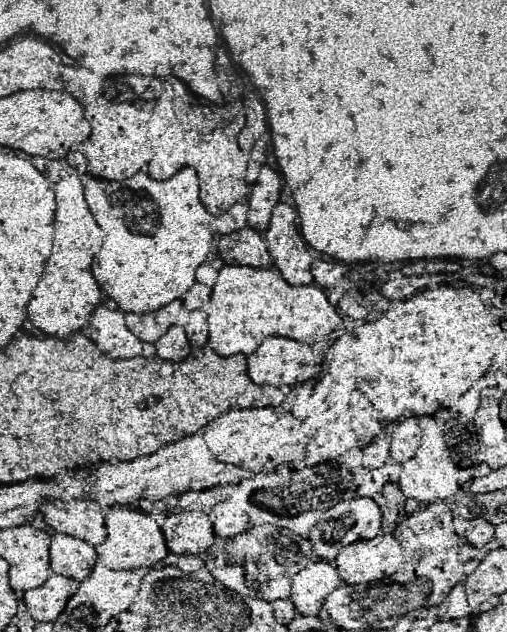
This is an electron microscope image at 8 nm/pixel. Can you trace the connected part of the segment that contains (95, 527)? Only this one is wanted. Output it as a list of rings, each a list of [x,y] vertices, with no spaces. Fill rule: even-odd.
[[[48,501],[40,507],[40,513],[44,523],[56,533],[88,541],[94,547],[100,545],[106,537],[102,513],[94,501]]]

